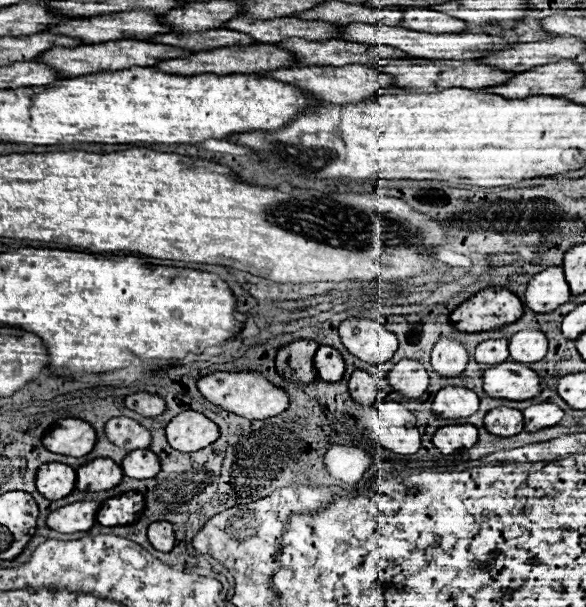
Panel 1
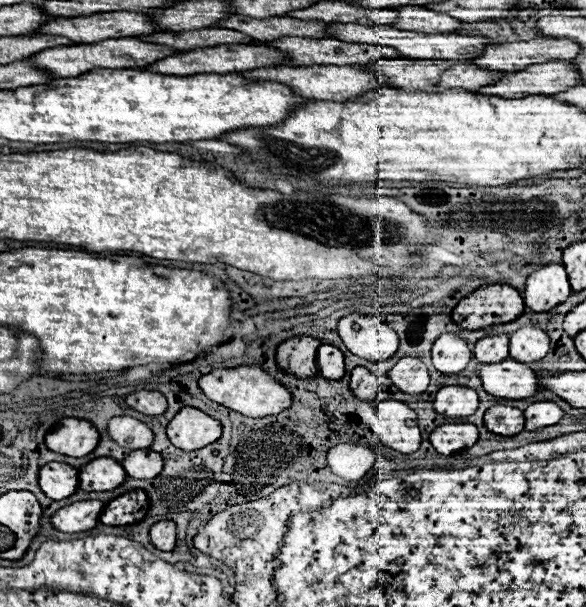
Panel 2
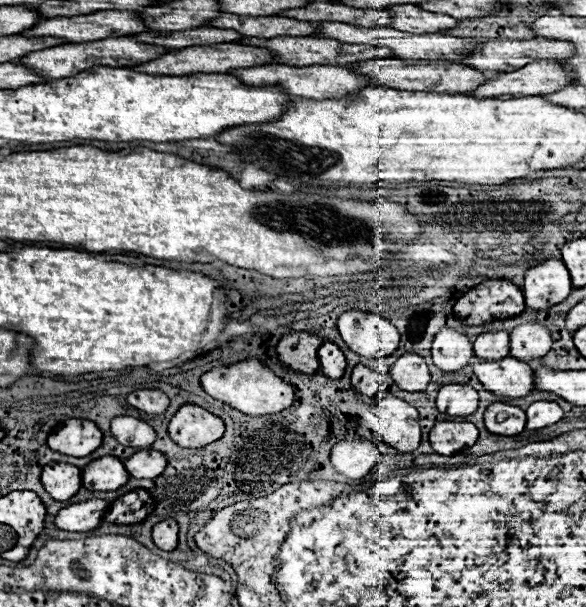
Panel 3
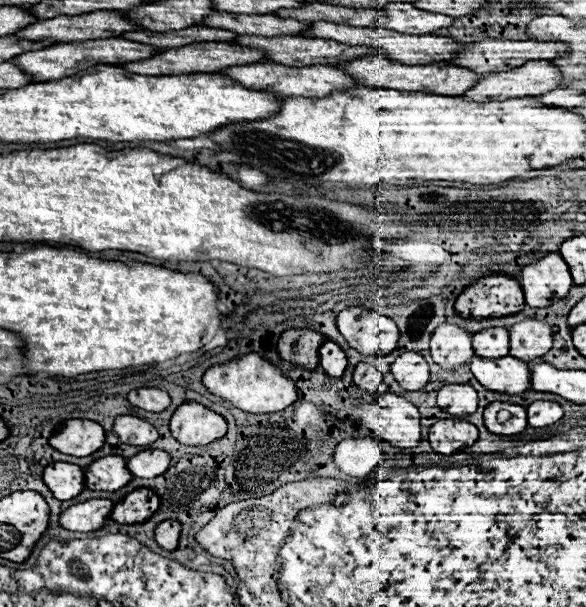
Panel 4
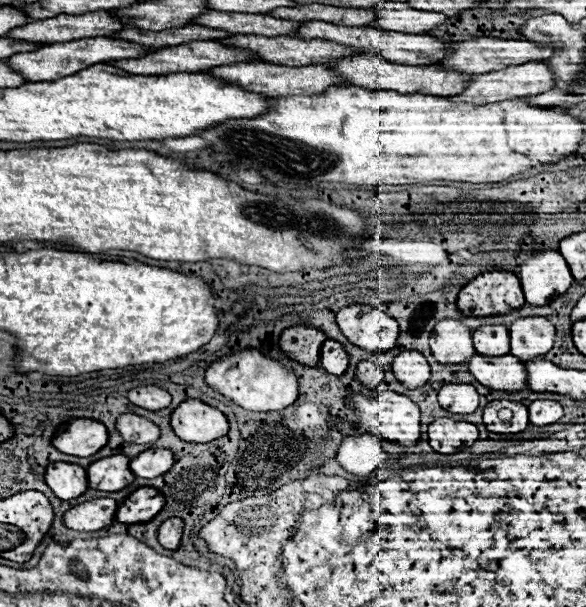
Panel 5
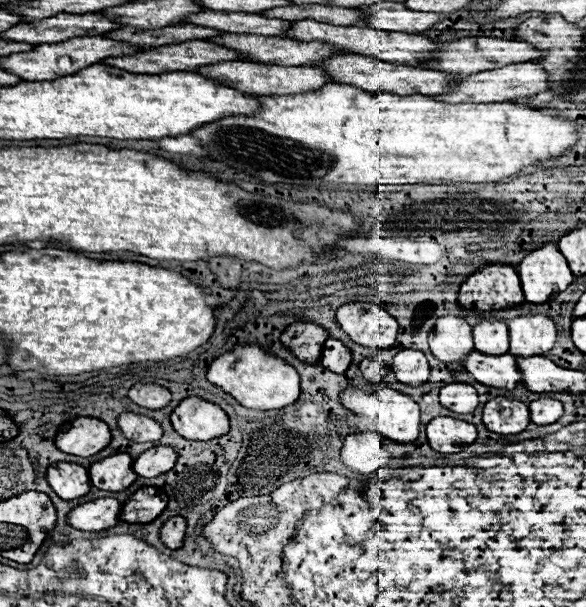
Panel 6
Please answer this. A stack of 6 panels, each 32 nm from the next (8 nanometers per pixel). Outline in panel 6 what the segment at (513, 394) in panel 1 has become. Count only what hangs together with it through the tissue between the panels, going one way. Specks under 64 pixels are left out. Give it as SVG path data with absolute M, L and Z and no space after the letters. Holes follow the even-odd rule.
M472 350L460 362L478 382L482 382L486 386L514 390L522 382L520 370L518 370L512 354L492 356L492 354L482 354L478 350Z

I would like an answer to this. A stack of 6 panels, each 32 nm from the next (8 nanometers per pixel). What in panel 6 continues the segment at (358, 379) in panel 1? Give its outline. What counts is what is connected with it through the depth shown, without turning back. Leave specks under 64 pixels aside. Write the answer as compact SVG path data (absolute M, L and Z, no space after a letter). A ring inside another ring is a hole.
M366 358L364 362L360 362L360 370L362 370L364 378L366 378L370 384L378 384L378 382L382 382L382 378L386 376L388 366L386 366L384 362L380 362L380 360L370 360L370 358Z

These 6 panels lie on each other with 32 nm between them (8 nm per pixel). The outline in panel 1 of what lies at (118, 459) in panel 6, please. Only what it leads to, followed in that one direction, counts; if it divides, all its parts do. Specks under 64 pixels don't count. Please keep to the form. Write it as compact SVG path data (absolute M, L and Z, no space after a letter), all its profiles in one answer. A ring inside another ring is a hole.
M100 458L100 460L94 460L86 466L80 466L76 470L76 474L78 474L76 490L82 490L82 492L112 490L124 478L122 468L110 458Z

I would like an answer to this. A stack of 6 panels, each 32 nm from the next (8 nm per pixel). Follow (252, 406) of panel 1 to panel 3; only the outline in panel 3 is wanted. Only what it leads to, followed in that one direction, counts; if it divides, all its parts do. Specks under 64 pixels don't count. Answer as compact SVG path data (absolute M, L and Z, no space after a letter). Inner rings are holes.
M246 358L242 362L224 366L224 368L212 368L202 378L202 388L214 396L216 400L222 400L230 404L232 408L248 414L248 416L264 416L264 414L276 414L286 410L294 402L294 388L290 382L282 380L274 374L272 368L268 368L258 358Z

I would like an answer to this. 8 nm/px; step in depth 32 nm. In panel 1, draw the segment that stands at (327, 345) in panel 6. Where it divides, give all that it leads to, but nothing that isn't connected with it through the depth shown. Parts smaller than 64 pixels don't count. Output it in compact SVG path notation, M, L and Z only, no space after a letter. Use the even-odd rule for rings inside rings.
M320 346L314 356L314 364L316 364L318 376L322 380L336 382L336 380L342 380L342 376L344 376L342 354L332 346Z

